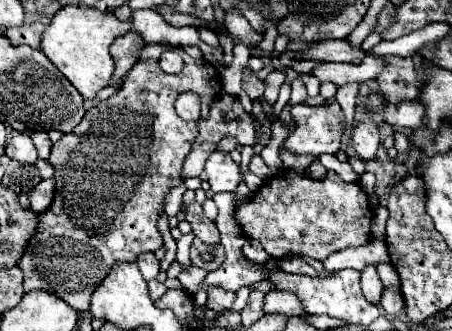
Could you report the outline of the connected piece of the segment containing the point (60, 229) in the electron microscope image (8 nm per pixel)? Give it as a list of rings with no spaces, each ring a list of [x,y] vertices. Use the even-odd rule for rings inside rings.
[[[146,46],[144,52],[146,52],[146,54],[140,54],[138,62],[136,62],[136,64],[132,66],[132,70],[126,74],[126,80],[124,80],[124,84],[118,88],[118,92],[116,92],[114,96],[110,96],[106,102],[102,102],[98,108],[90,108],[90,110],[84,114],[82,122],[80,122],[70,134],[64,134],[64,136],[52,146],[50,164],[54,166],[54,180],[56,180],[54,204],[48,208],[48,212],[40,214],[38,232],[32,236],[32,240],[30,240],[30,244],[28,244],[22,260],[20,260],[20,264],[18,264],[18,266],[22,268],[22,272],[24,272],[24,290],[26,290],[26,292],[28,292],[28,290],[46,290],[46,292],[52,292],[52,294],[60,296],[64,302],[68,302],[68,304],[70,304],[74,310],[78,310],[78,312],[84,312],[84,310],[90,308],[90,296],[92,296],[92,292],[94,292],[96,286],[104,280],[104,276],[110,272],[110,266],[112,266],[112,264],[116,264],[116,262],[134,262],[138,254],[142,254],[142,252],[154,252],[154,250],[158,250],[158,248],[162,246],[162,236],[160,236],[160,232],[156,230],[156,220],[158,220],[158,216],[160,216],[160,212],[162,212],[162,204],[164,204],[164,198],[166,198],[166,194],[170,192],[170,188],[182,184],[182,162],[184,162],[186,154],[192,150],[192,144],[194,144],[194,140],[196,140],[196,136],[198,136],[198,124],[196,124],[196,122],[184,122],[184,120],[176,114],[176,110],[174,110],[174,102],[176,102],[178,94],[182,94],[182,92],[194,92],[194,94],[198,94],[200,100],[202,100],[200,110],[202,110],[202,118],[204,118],[204,116],[208,116],[208,110],[210,110],[212,100],[222,92],[222,82],[218,80],[218,72],[216,72],[216,68],[214,68],[212,64],[208,64],[206,60],[204,60],[204,64],[198,64],[198,60],[194,60],[194,58],[190,58],[190,56],[186,56],[186,54],[182,52],[182,58],[186,60],[184,70],[182,70],[180,74],[170,76],[170,74],[166,74],[166,72],[160,70],[158,60],[156,60],[156,54],[154,54],[154,46]],[[68,240],[74,240],[74,242],[80,242],[80,244],[88,244],[88,248],[60,248],[60,244],[62,244],[62,242],[68,242]]]

